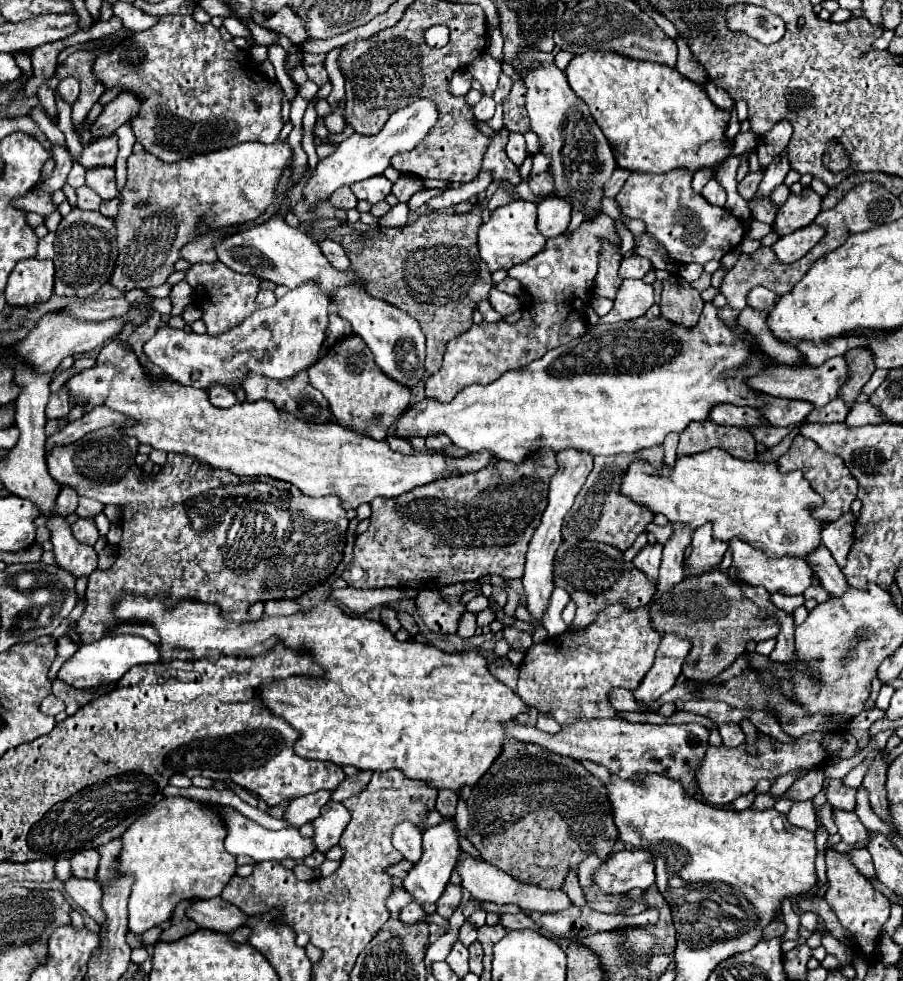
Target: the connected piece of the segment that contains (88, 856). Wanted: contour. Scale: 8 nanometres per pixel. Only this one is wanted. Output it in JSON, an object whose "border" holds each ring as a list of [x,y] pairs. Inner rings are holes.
{"border":[[[95,848],[83,850],[71,858],[71,872],[75,878],[89,878],[95,880],[97,866],[99,866],[99,852]]]}

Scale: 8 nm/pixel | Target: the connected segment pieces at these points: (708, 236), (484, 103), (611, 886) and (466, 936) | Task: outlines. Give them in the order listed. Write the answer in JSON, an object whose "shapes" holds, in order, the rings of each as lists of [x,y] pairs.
{"shapes":[[[[673,170],[667,174],[633,172],[615,200],[625,216],[645,222],[647,232],[667,248],[669,256],[677,264],[705,264],[709,260],[721,260],[741,244],[745,228],[729,210],[713,206],[701,194],[695,194],[691,180],[693,174],[687,170]]],[[[483,96],[481,102],[479,102],[477,106],[473,106],[473,116],[475,116],[475,120],[479,120],[479,122],[491,120],[491,118],[493,118],[493,112],[495,112],[495,102],[493,102],[493,98],[489,98],[489,96]]],[[[621,850],[611,854],[595,874],[595,886],[599,886],[605,894],[625,894],[633,888],[647,890],[655,882],[655,866],[653,856],[647,850]]],[[[465,922],[459,930],[459,940],[465,944],[465,946],[471,946],[475,940],[477,940],[477,928],[473,928],[469,922]]]]}

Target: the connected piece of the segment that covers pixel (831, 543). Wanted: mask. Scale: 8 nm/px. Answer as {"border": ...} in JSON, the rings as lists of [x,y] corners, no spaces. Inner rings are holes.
{"border":[[[847,512],[837,522],[825,524],[825,528],[821,532],[821,542],[831,550],[835,562],[841,569],[847,563],[847,554],[851,550],[853,526],[855,526],[855,516],[853,516],[853,512]]]}

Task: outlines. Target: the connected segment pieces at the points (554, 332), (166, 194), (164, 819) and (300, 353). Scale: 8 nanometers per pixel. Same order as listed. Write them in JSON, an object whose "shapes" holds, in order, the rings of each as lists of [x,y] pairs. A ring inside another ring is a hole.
{"shapes":[[[[603,212],[581,222],[581,226],[571,234],[551,238],[545,250],[535,258],[513,266],[509,276],[517,278],[525,292],[531,296],[531,302],[521,308],[521,318],[513,324],[503,320],[493,324],[473,324],[465,334],[453,338],[447,344],[441,370],[425,380],[426,397],[442,403],[451,402],[465,386],[491,384],[507,370],[523,368],[533,360],[543,358],[547,350],[583,336],[589,328],[585,308],[593,296],[593,278],[597,274],[601,240],[609,240],[613,244],[619,242],[613,220]]],[[[245,142],[173,164],[161,162],[149,152],[131,154],[127,160],[127,182],[121,190],[121,206],[115,218],[119,254],[109,284],[121,292],[161,286],[181,258],[181,248],[201,228],[221,230],[261,216],[275,200],[277,180],[289,156],[291,148],[285,142]]],[[[171,796],[157,802],[143,818],[135,820],[133,826],[123,834],[123,852],[119,858],[119,872],[133,874],[135,884],[129,898],[129,930],[133,934],[143,934],[145,930],[167,922],[173,914],[173,908],[181,900],[189,898],[213,898],[219,896],[225,884],[235,876],[235,856],[223,850],[223,820],[215,810],[203,808],[203,802],[191,800],[185,796]]],[[[303,284],[297,290],[289,290],[283,298],[279,298],[273,306],[269,308],[257,308],[251,316],[247,316],[239,326],[219,334],[219,336],[209,336],[209,334],[195,334],[195,332],[185,332],[177,328],[159,328],[157,334],[143,346],[145,354],[149,360],[165,370],[165,374],[183,386],[193,386],[193,388],[209,388],[211,384],[219,382],[221,386],[241,386],[243,378],[253,372],[261,374],[267,378],[275,380],[285,380],[293,378],[299,372],[307,370],[319,360],[319,352],[325,340],[325,328],[327,328],[327,316],[329,316],[329,300],[327,296],[319,290],[315,284]]]]}

